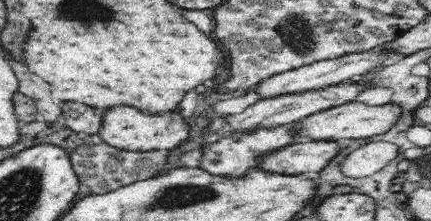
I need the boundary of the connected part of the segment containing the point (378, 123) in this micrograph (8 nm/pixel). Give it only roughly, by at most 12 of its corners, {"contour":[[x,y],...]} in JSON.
{"contour":[[356,101],[300,120],[302,141],[384,134],[401,107]]}

